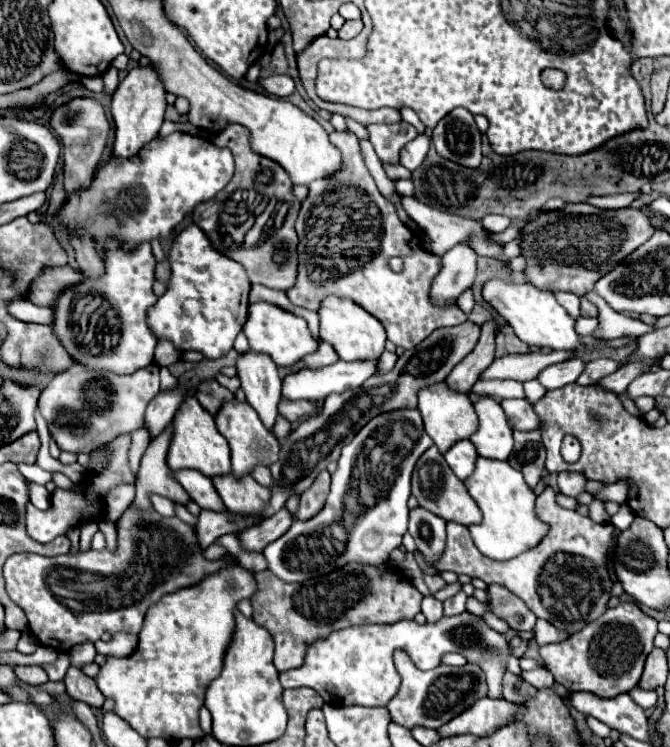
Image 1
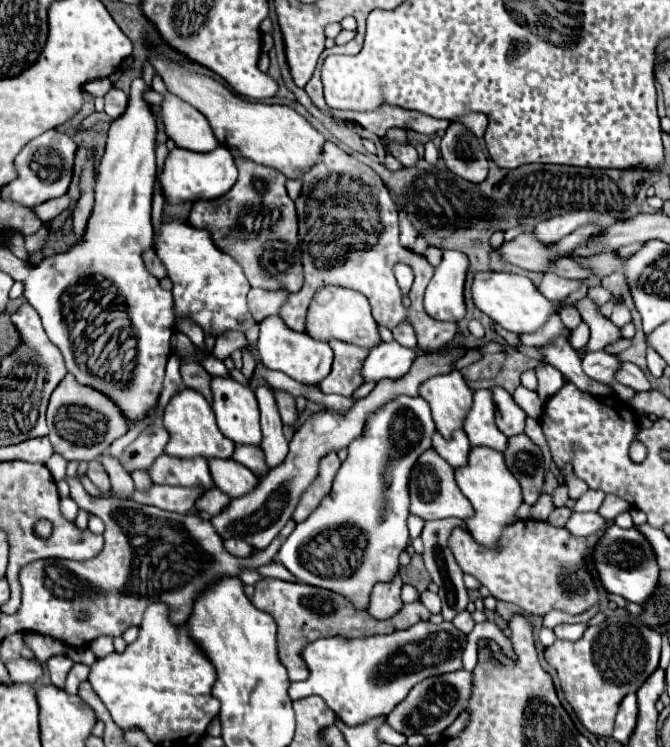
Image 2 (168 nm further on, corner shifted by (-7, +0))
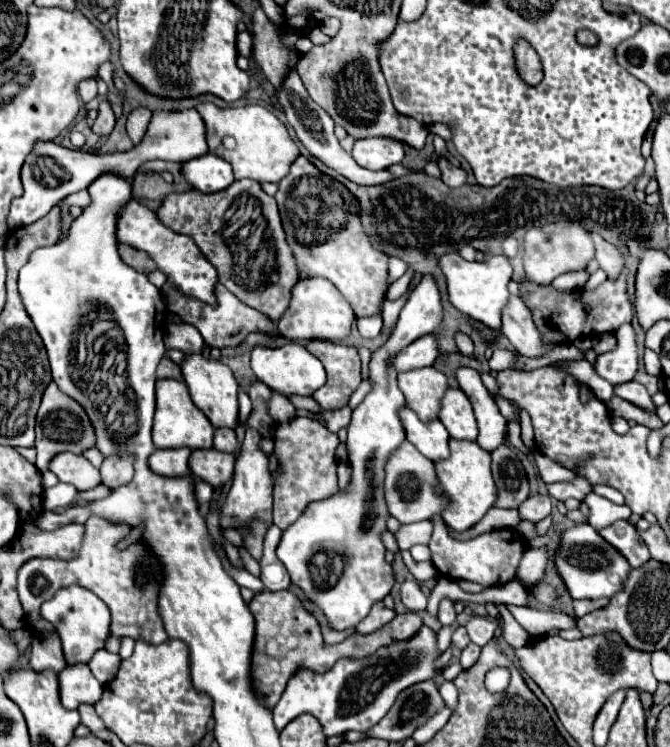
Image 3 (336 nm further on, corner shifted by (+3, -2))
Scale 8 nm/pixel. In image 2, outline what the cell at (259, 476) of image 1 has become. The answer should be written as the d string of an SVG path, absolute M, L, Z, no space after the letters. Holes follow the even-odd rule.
M237 445L233 459L241 465L245 465L247 469L251 469L257 477L265 477L267 475L267 463L263 459L263 451L259 447L247 447L247 445Z

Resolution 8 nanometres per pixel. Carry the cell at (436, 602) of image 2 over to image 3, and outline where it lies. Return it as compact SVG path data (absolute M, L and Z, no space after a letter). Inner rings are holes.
M405 581L401 585L401 601L409 611L423 611L427 607L427 597L419 589L417 581Z

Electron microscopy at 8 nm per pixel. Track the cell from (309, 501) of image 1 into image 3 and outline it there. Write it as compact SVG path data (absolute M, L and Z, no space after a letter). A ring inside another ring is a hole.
M295 417L285 423L275 423L275 457L279 461L279 477L273 491L273 523L279 529L287 529L303 509L313 501L323 501L337 493L337 459L335 449L339 439L313 419Z

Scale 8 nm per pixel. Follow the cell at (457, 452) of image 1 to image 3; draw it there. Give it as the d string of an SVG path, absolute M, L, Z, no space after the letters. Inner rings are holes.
M409 407L399 409L399 417L407 435L407 441L411 441L427 459L437 461L449 457L449 433L441 425L439 419L423 423L417 413L413 413Z

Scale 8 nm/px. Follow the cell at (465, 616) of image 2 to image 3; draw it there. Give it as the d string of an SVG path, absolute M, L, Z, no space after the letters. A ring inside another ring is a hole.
M457 627L455 633L453 633L453 645L455 645L459 651L463 651L469 643L471 643L471 641L469 641L469 635L467 635L465 627Z

